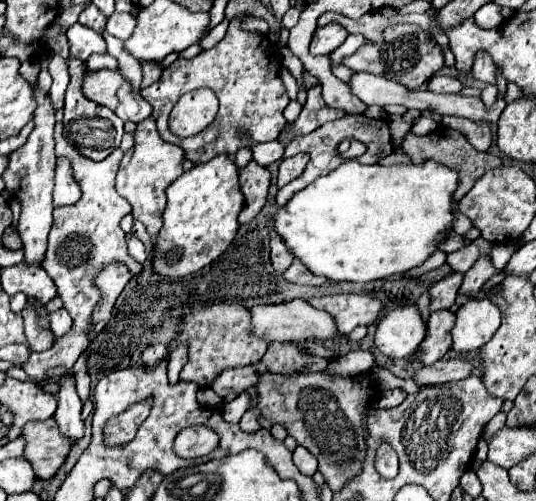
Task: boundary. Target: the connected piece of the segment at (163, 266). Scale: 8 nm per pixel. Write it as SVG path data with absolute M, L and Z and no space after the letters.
M217 155L205 165L195 165L167 187L163 227L153 245L153 273L167 277L195 273L215 261L231 245L239 227L237 213L241 211L241 189L237 177L237 165L229 157Z

